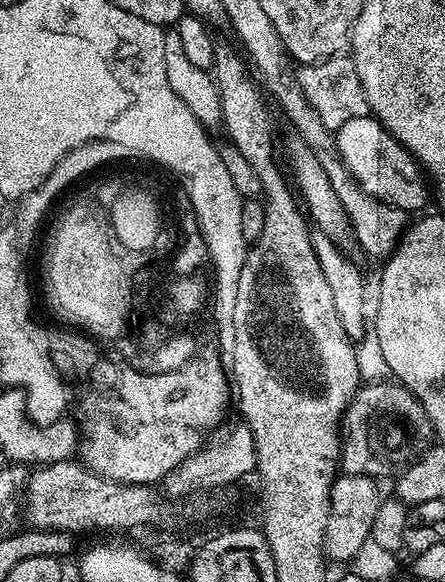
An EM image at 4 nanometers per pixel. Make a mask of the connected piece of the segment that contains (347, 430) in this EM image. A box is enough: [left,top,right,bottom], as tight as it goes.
[342,382,429,478]

